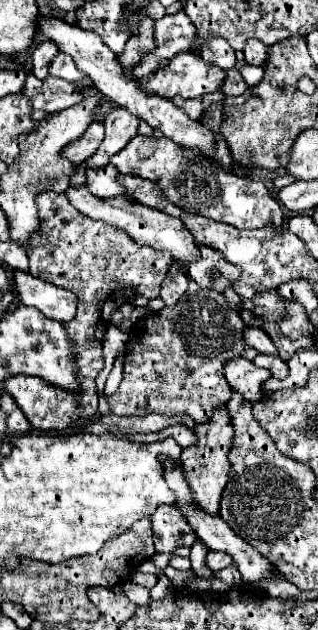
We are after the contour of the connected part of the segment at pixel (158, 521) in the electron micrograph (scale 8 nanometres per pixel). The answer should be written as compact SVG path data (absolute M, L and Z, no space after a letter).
M163 504L153 514L153 540L155 540L155 550L157 552L173 552L179 546L193 546L193 542L197 540L197 534L191 530L187 520L183 524L183 514L179 512L177 506Z

